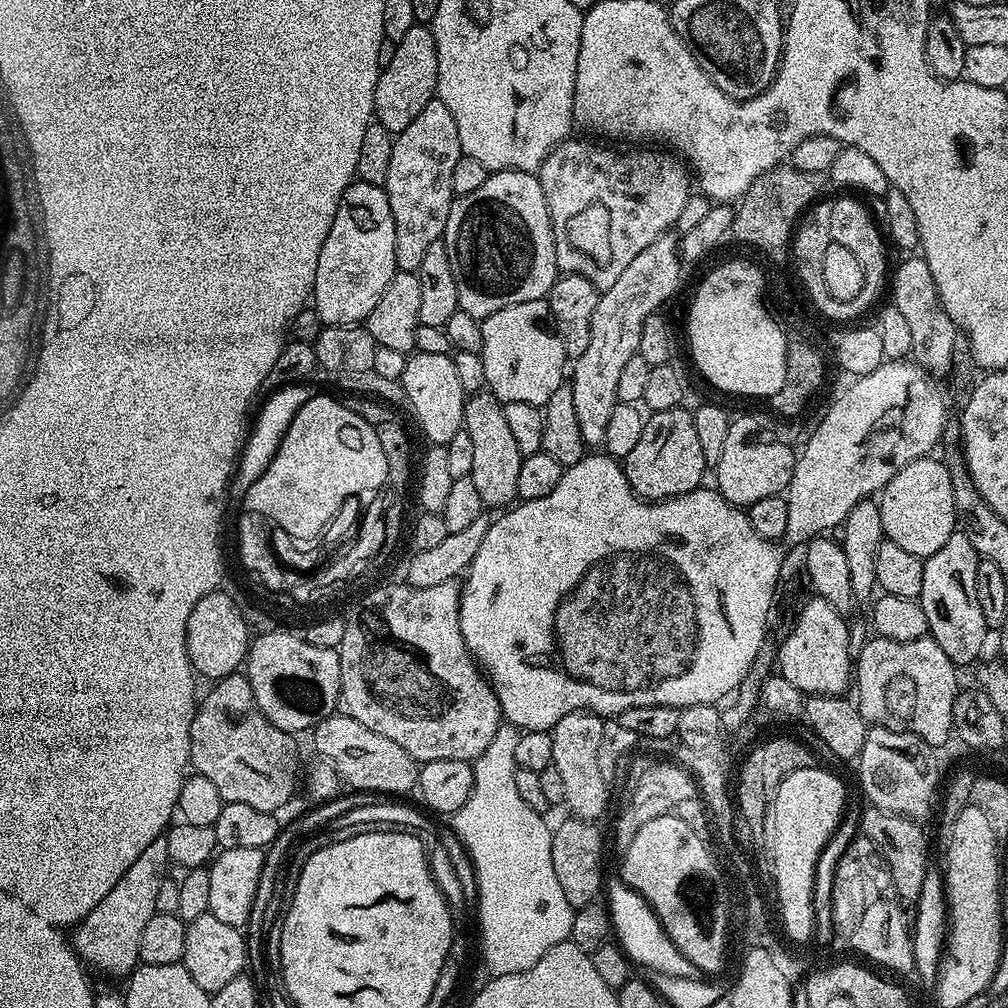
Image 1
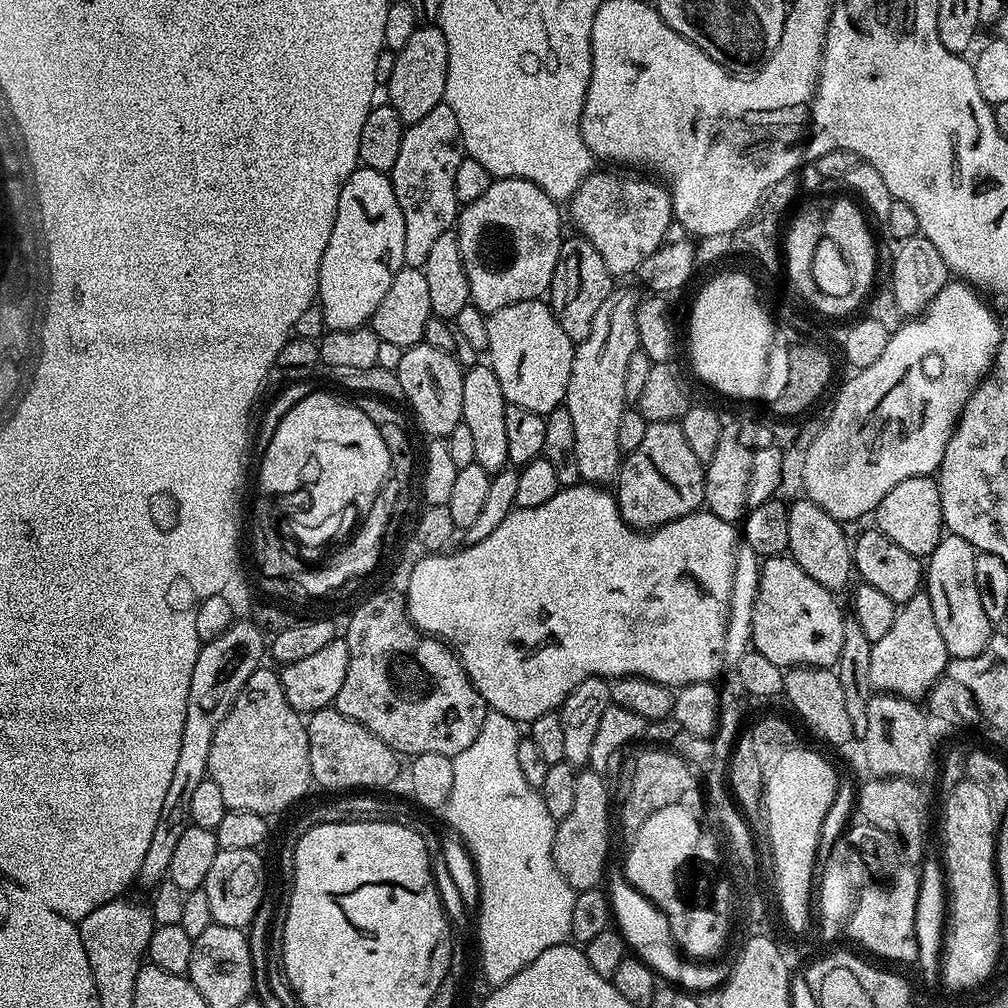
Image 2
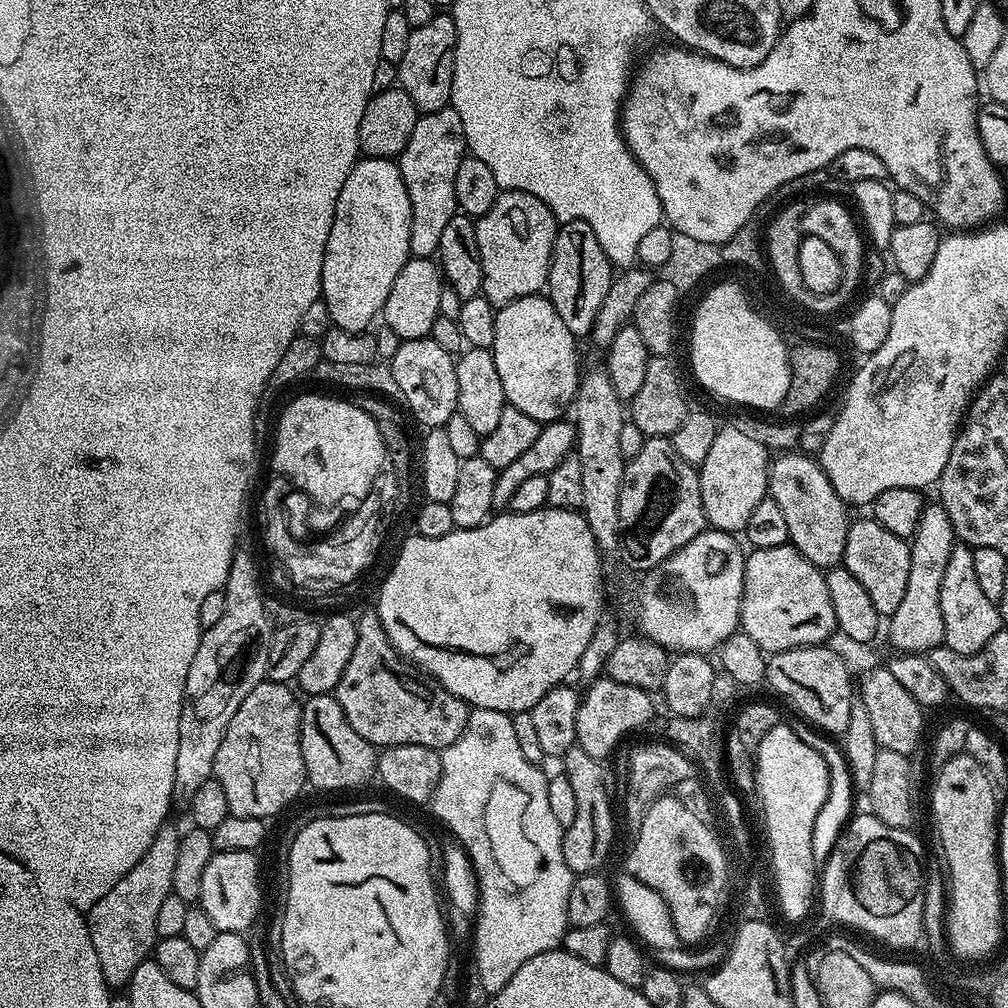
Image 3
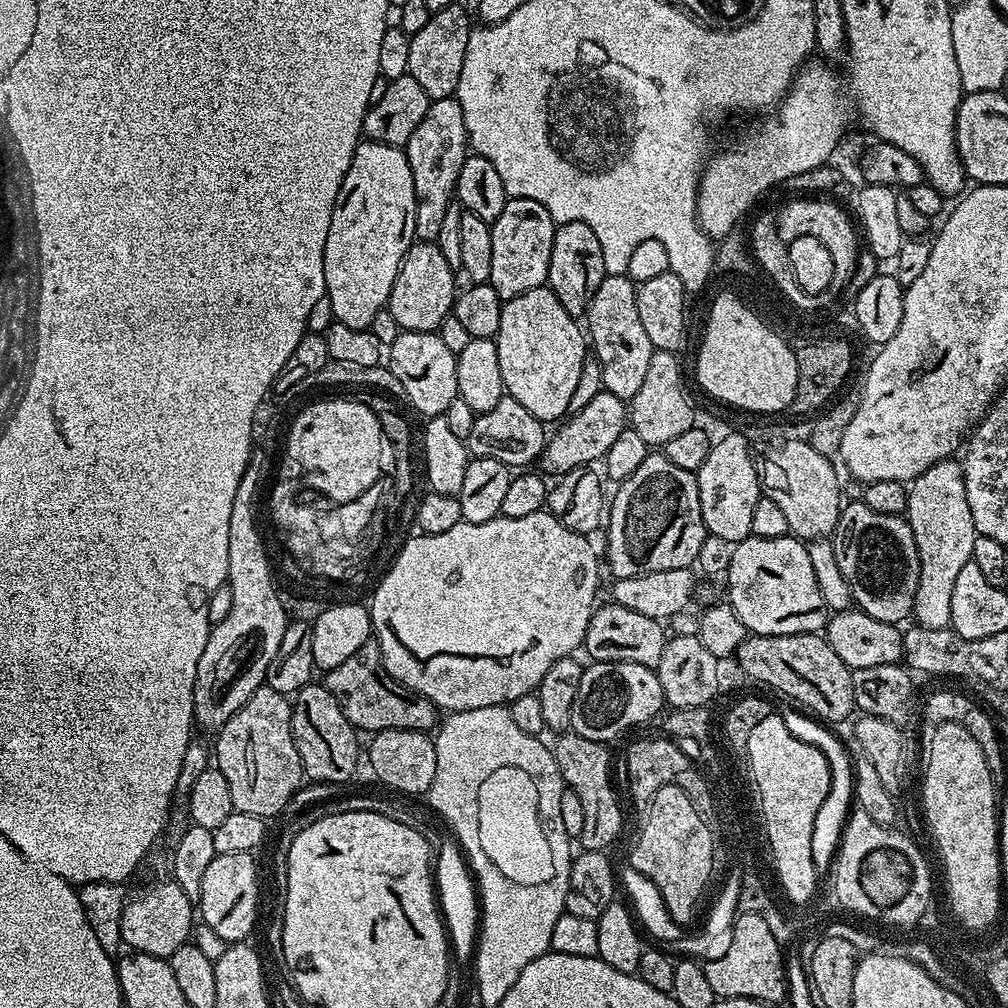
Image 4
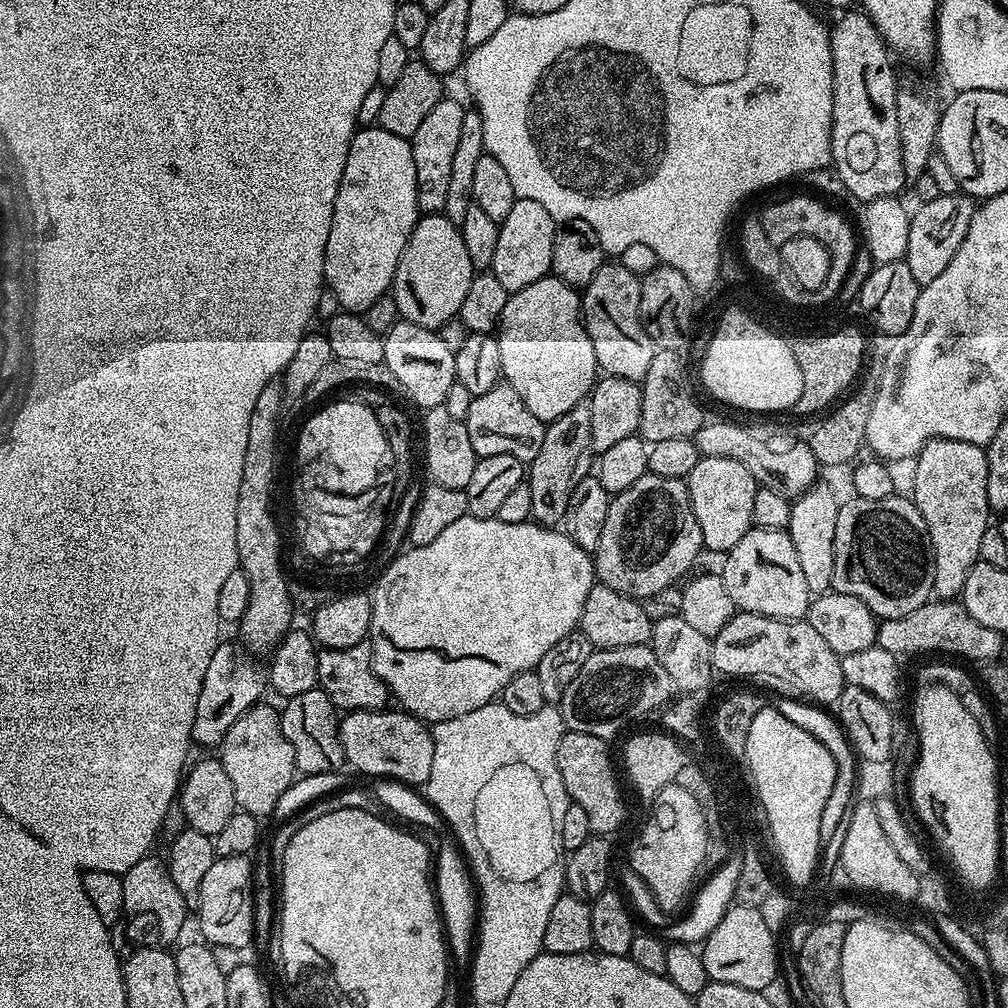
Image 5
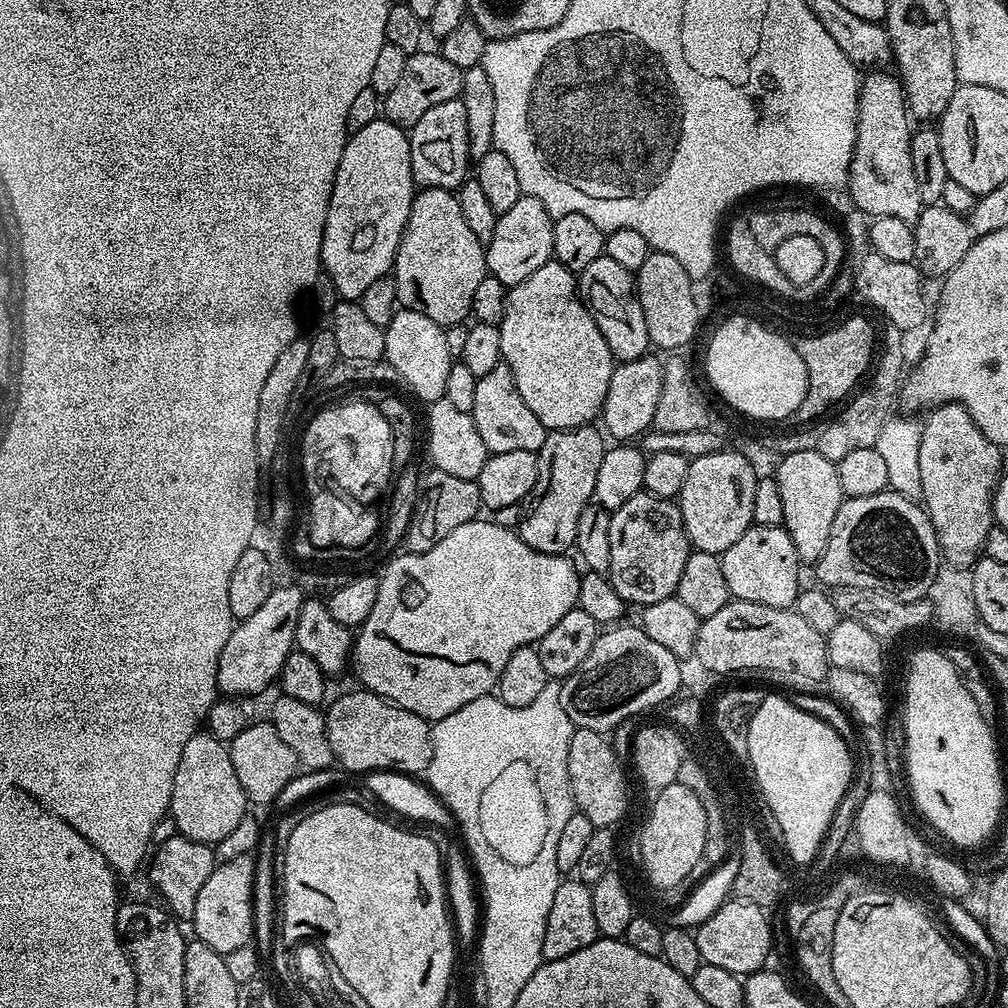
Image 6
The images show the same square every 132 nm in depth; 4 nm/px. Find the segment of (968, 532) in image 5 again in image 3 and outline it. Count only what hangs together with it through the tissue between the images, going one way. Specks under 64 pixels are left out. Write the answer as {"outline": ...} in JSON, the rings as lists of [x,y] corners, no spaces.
{"outline":[[[939,502],[925,503],[922,518],[918,518],[918,530],[910,537],[910,579],[906,586],[906,595],[898,610],[886,624],[888,640],[897,653],[918,652],[927,654],[933,648],[938,648],[944,642],[944,627],[942,626],[942,606],[940,591],[942,577],[946,574],[946,562],[956,547],[956,531],[950,522],[950,514],[946,514],[944,505]]]}

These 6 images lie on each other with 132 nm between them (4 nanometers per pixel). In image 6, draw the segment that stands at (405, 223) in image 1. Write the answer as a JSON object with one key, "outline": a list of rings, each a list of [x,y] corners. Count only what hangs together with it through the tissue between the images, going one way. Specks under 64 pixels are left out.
{"outline":[[[460,98],[433,106],[410,130],[412,183],[420,188],[459,189],[470,176],[467,148],[466,111]]]}

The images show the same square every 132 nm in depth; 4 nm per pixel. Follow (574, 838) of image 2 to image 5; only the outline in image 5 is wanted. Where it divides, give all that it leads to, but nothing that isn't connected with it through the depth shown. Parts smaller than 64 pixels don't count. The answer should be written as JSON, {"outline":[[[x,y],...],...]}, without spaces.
{"outline":[[[565,731],[556,747],[558,774],[562,774],[569,801],[586,810],[592,831],[596,834],[613,834],[619,830],[620,823],[624,820],[624,800],[620,797],[620,784],[612,769],[608,744],[609,741],[602,736]]]}

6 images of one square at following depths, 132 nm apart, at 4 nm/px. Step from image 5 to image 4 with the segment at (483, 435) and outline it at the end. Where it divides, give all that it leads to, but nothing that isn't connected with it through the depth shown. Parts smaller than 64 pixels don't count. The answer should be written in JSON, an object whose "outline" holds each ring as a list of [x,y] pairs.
{"outline":[[[506,394],[490,410],[477,415],[466,441],[468,455],[472,458],[494,458],[513,470],[535,465],[544,453],[544,428],[545,425],[534,418],[534,414],[530,414],[530,410],[522,406],[522,402]]]}

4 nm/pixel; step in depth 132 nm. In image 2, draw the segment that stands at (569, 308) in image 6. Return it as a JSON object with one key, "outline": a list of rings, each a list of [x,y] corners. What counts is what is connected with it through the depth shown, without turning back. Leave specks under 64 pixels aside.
{"outline":[[[543,299],[514,302],[514,306],[506,306],[488,316],[486,360],[491,364],[494,374],[498,374],[502,394],[509,404],[522,406],[525,410],[534,410],[541,414],[553,412],[555,408],[561,407],[564,404],[564,395],[570,382],[573,351],[572,340],[566,338],[566,330],[562,330],[562,326],[558,326],[558,318]]]}

